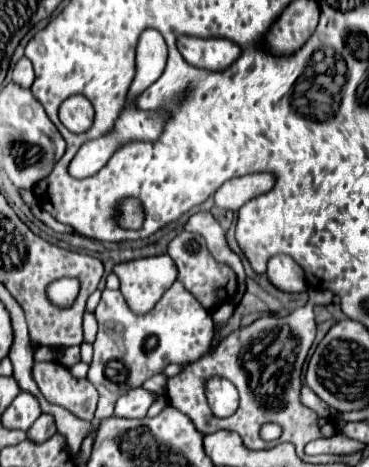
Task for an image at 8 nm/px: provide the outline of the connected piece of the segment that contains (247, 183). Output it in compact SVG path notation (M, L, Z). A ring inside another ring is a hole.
M259 173L259 175L247 175L247 177L237 177L227 181L213 197L215 205L221 209L229 211L239 211L243 203L247 203L251 197L265 193L273 187L275 179L269 173Z

